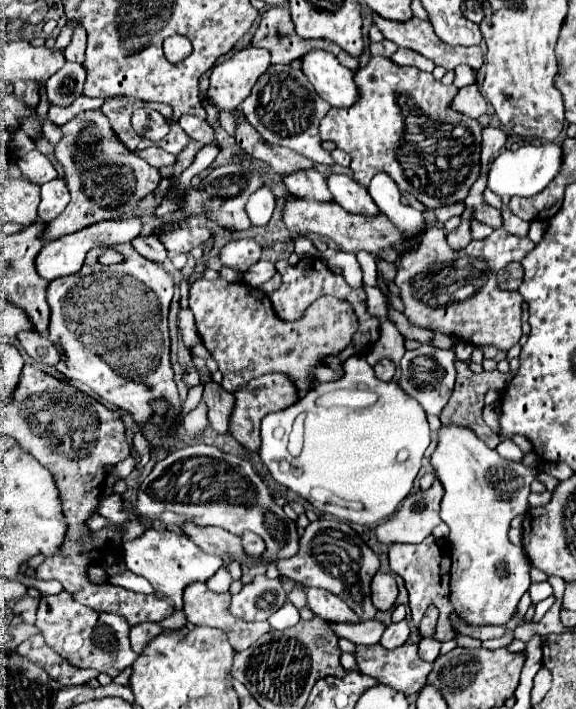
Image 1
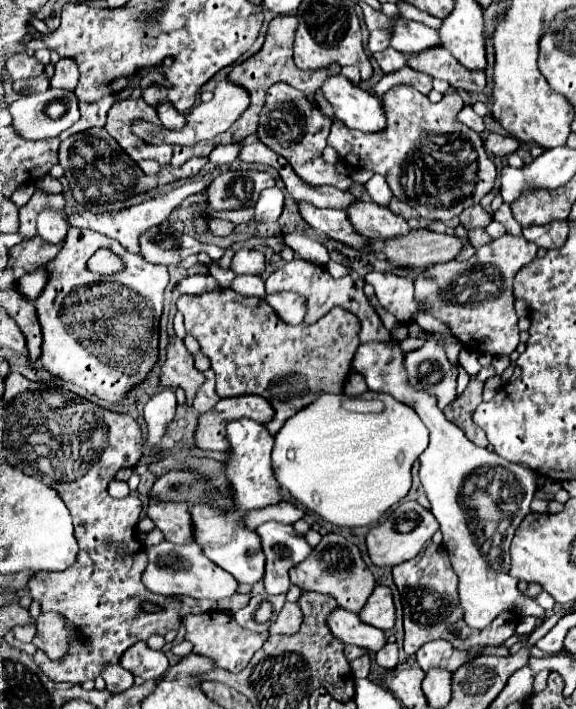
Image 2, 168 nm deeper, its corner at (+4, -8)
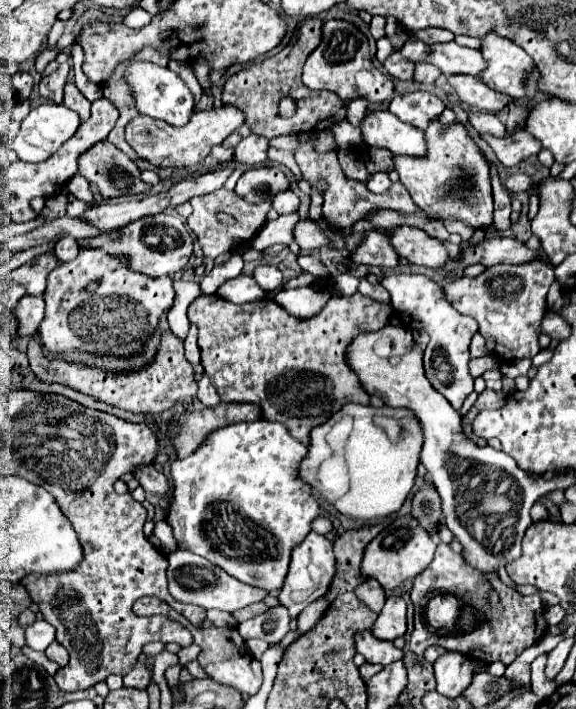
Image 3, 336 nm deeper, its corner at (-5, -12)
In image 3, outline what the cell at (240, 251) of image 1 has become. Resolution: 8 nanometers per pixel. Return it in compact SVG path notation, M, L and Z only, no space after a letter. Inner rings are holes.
M260 263L260 265L254 269L254 279L256 279L256 283L258 283L262 289L266 289L268 293L282 285L282 273L278 271L278 267L268 265L268 263Z

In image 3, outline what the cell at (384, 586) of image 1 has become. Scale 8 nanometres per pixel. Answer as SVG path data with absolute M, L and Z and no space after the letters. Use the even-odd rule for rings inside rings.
M392 595L386 599L386 605L372 627L372 633L386 641L394 641L406 633L406 603L402 597Z

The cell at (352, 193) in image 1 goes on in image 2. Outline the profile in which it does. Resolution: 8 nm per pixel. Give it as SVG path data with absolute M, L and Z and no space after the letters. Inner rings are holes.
M357 201L347 209L347 215L355 231L367 239L393 239L411 233L409 223L389 211L387 207L375 205L373 201Z

